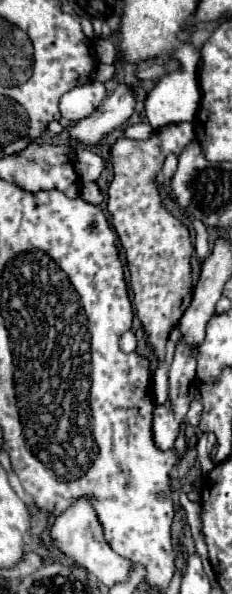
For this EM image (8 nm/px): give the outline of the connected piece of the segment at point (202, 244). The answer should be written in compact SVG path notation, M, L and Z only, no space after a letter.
M194 219L194 229L196 229L196 253L198 253L198 259L204 261L204 257L210 253L210 245L208 245L208 233L206 233L206 225L198 219Z

